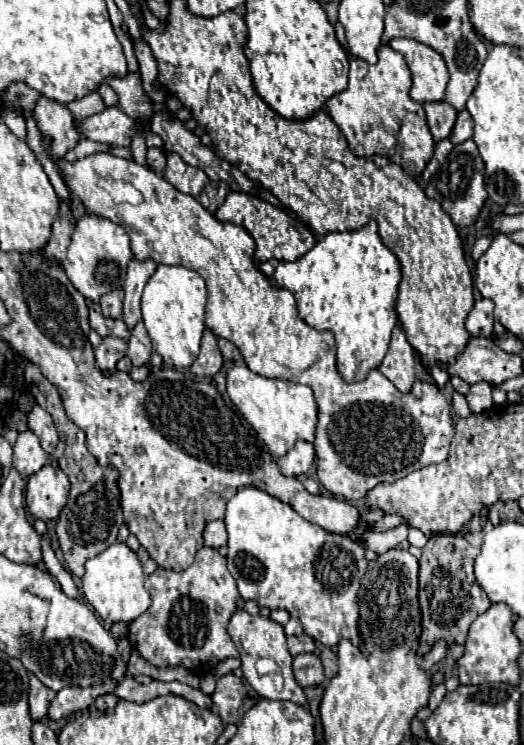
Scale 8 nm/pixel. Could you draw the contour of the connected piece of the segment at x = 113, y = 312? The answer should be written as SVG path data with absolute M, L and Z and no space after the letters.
M112 289L110 293L104 293L98 301L102 315L110 319L120 319L122 317L122 289Z

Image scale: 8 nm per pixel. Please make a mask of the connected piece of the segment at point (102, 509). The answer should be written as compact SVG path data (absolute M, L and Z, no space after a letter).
M34 363L26 365L24 381L26 381L30 393L34 395L34 399L38 401L38 405L52 415L60 439L66 441L64 459L60 459L58 463L60 463L60 469L70 477L72 489L68 495L68 503L58 517L56 535L58 535L58 543L60 543L60 549L64 553L64 559L68 563L70 573L76 577L82 577L86 559L102 553L108 545L112 545L116 541L120 525L124 523L122 521L122 507L120 507L120 489L118 489L120 473L118 473L118 469L110 469L110 465L98 465L96 457L92 457L88 453L86 435L82 433L82 429L78 429L66 417L64 407L62 407L60 397L58 397L58 391L42 375L38 365L34 365Z

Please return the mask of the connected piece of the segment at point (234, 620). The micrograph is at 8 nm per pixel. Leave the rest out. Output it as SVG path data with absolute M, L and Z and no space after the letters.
M236 609L228 621L228 633L230 633L230 639L234 641L236 649L240 651L240 661L242 661L242 671L244 671L244 677L246 681L254 687L256 693L262 693L264 689L272 689L272 685L268 685L266 681L270 679L262 679L256 675L254 671L254 663L260 659L260 657L272 657L280 671L282 671L282 677L284 677L284 689L280 691L274 691L270 695L266 695L266 699L278 699L278 701L294 701L298 705L304 705L306 703L306 697L304 697L304 691L302 687L294 681L294 673L292 673L292 655L288 653L288 647L286 647L286 635L284 635L284 627L278 625L276 621L272 621L270 617L262 617L262 615L250 615L248 611L244 609Z

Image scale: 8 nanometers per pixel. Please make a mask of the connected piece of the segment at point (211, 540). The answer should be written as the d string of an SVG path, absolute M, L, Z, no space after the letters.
M210 521L204 527L204 545L206 547L222 547L226 545L228 537L226 537L226 525L224 521Z

